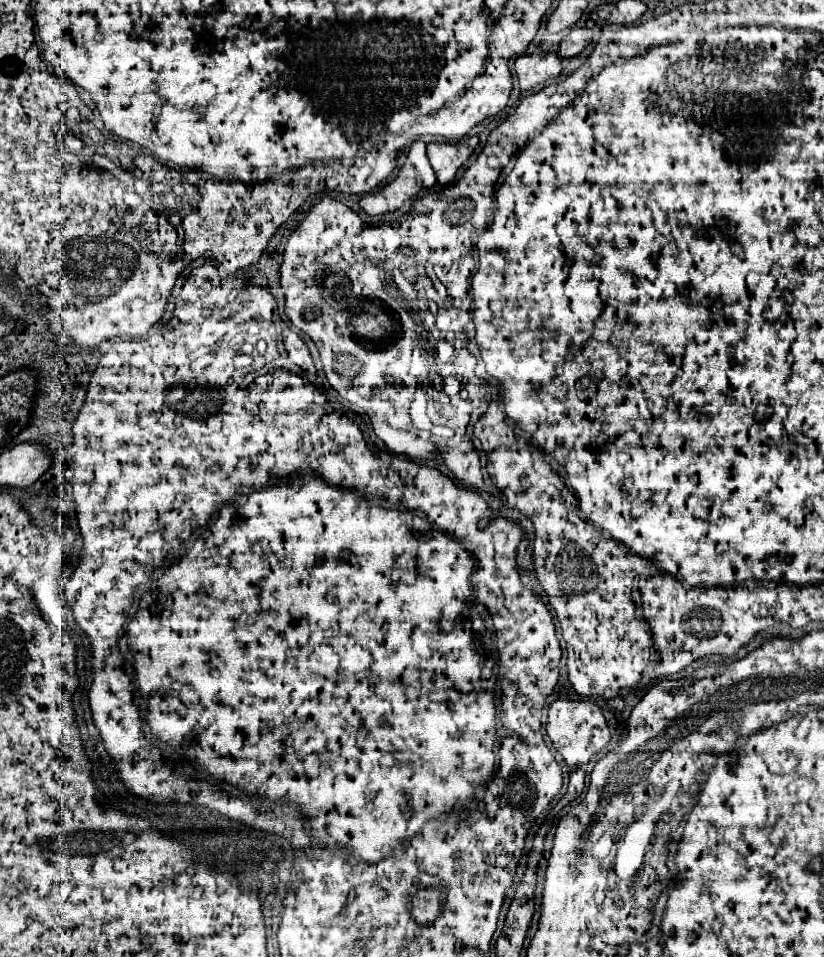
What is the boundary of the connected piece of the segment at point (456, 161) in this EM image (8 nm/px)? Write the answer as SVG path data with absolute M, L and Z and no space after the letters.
M468 141L458 143L428 143L428 159L436 173L440 185L452 183L458 169L468 161L472 155L474 145Z

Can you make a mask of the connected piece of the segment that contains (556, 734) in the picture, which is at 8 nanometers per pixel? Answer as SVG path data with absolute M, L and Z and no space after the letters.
M556 699L554 703L550 703L546 731L552 745L562 755L562 759L566 761L566 767L570 769L570 783L584 783L584 769L588 761L610 741L608 723L600 707L590 699L584 699L584 701Z

